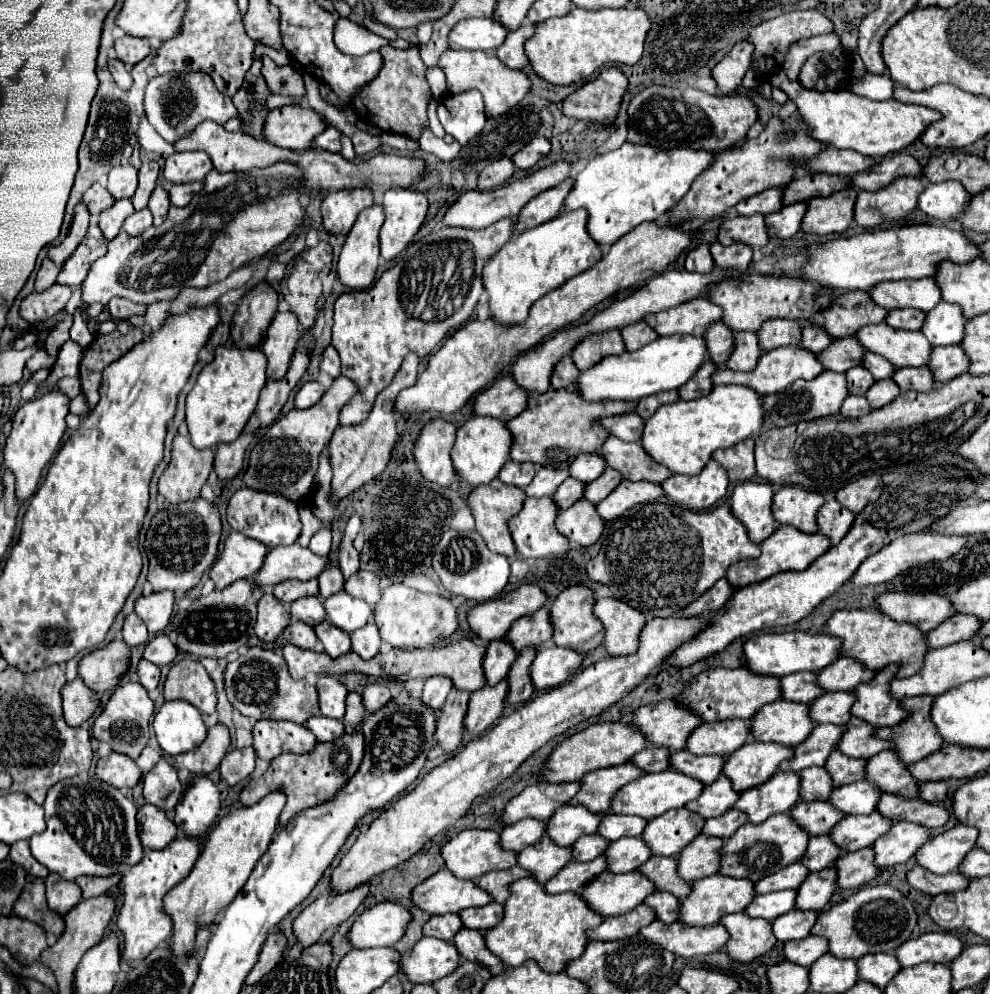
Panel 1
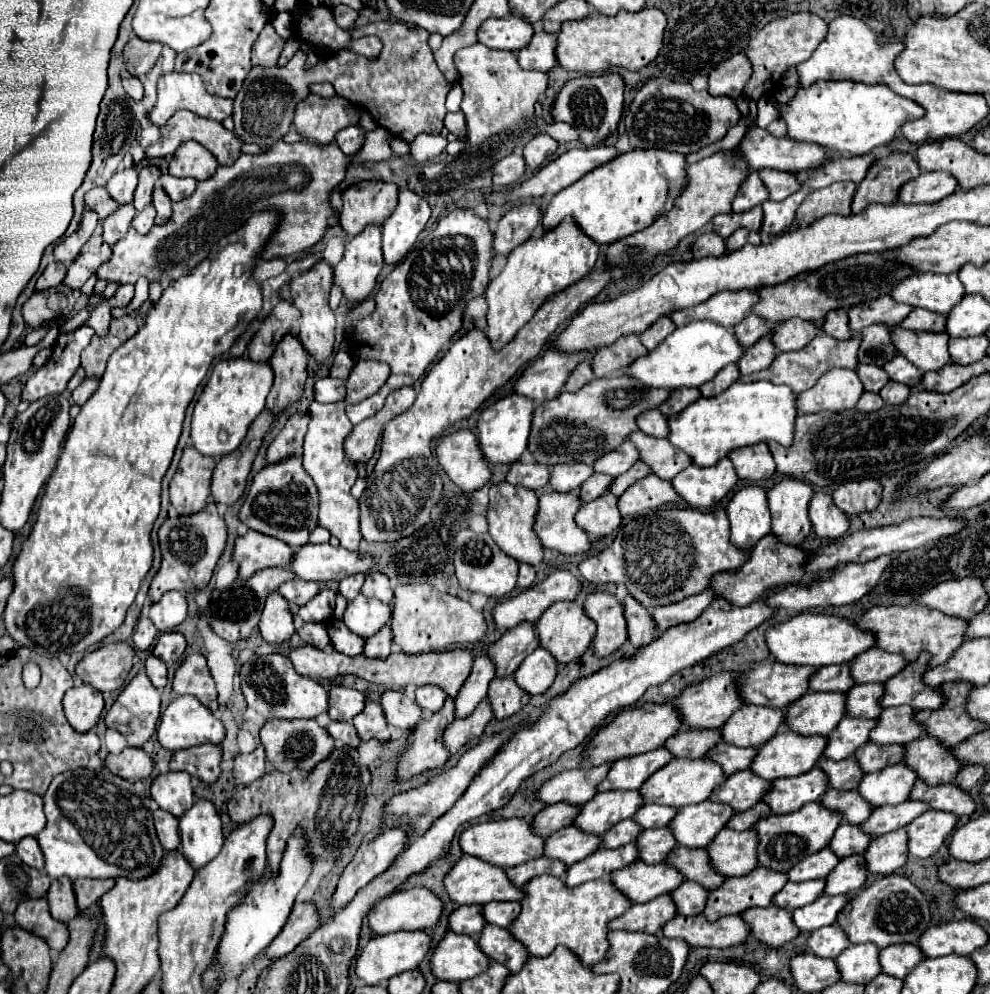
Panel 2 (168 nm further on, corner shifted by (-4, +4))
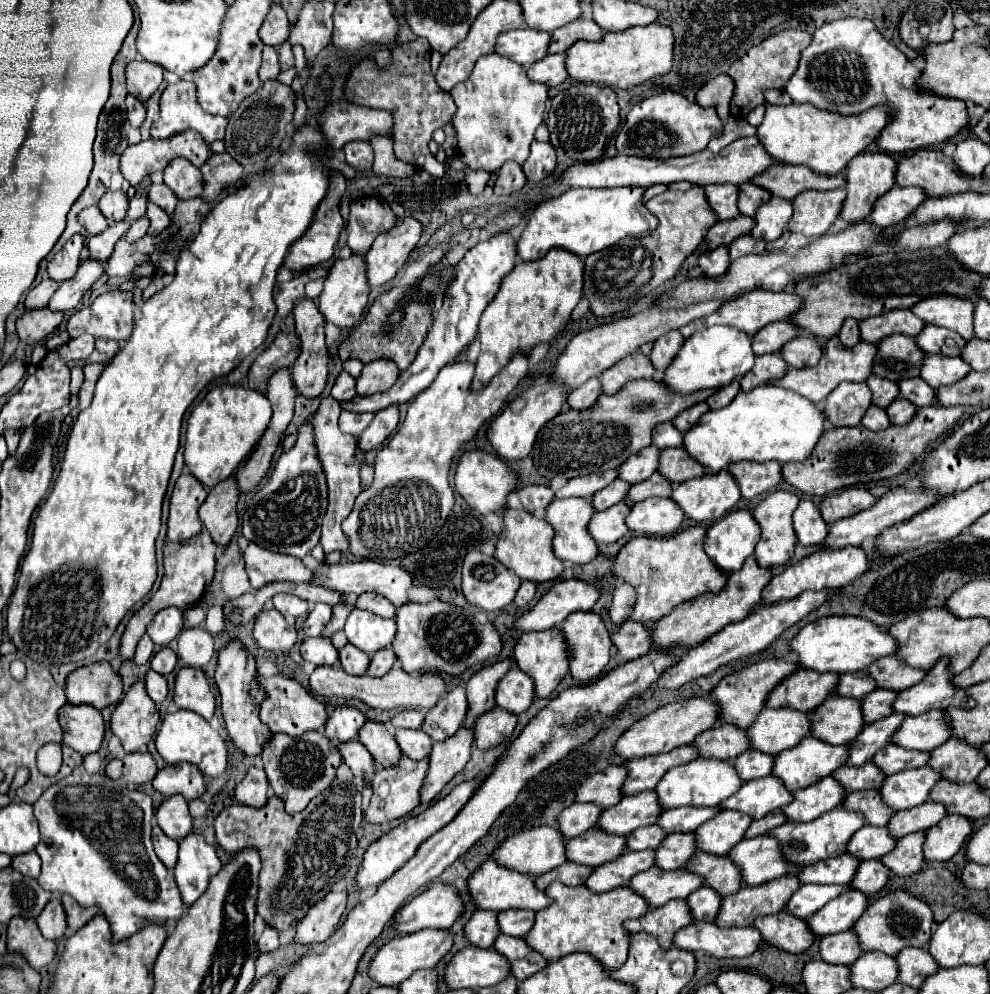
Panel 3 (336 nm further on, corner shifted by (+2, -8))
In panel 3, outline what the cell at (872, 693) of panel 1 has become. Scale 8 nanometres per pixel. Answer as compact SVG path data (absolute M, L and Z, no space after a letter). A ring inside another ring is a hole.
M947 658L937 660L933 668L927 670L921 684L909 686L897 694L893 702L893 712L905 716L919 716L931 710L947 710L951 704L955 708L973 708L973 700L961 688L951 686L951 674L947 672Z

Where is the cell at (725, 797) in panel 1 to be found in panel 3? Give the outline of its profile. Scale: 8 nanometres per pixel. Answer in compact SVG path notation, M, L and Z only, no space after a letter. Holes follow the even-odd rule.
M767 776L761 780L743 782L743 786L725 802L721 802L721 810L737 810L757 820L775 808L783 808L793 800L791 792L785 790L781 780L775 776Z

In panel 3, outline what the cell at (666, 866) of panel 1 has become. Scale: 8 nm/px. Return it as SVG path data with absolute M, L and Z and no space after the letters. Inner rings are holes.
M695 852L685 864L685 870L701 874L703 884L713 888L719 896L733 894L741 888L739 868L727 856L713 856L705 852Z

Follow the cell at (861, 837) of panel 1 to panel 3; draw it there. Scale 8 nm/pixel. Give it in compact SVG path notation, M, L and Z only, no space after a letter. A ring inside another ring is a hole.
M925 802L917 808L909 808L905 812L897 812L887 828L889 828L889 834L893 838L903 838L911 832L923 832L927 828L931 828L933 824L937 824L941 818L945 816L945 806L943 804L933 804L933 802Z

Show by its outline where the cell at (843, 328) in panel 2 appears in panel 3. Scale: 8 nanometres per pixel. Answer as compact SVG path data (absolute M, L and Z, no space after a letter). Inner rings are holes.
M855 318L845 320L845 324L841 326L841 332L837 334L837 338L839 338L839 342L845 348L853 348L859 342L859 326L857 326L857 320Z

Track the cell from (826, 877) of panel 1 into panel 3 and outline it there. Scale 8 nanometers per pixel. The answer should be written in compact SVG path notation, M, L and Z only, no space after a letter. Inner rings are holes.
M865 860L859 864L853 880L849 882L849 888L865 892L867 896L873 896L887 884L889 876L891 872L879 860Z

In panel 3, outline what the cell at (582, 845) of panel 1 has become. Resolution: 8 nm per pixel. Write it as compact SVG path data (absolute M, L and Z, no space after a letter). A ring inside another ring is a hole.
M645 826L637 828L635 832L627 834L627 850L647 850L647 848L657 848L659 842L665 838L665 832L659 826Z

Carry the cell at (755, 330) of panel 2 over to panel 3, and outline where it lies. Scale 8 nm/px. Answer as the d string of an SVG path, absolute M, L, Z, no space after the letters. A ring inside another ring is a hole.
M787 320L783 322L773 322L767 324L765 328L761 328L755 336L753 336L753 352L759 354L771 354L771 352L779 352L781 346L789 340L793 340L799 334L799 328Z

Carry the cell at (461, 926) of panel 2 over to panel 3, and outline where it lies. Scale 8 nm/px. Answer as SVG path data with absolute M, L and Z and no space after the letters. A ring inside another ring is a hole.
M477 910L477 912L473 912L473 916L465 924L463 932L465 932L467 940L473 946L491 948L493 940L499 936L497 914L495 912L489 912L489 910Z

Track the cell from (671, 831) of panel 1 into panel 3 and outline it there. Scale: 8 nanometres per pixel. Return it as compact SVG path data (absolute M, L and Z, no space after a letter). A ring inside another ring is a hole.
M721 810L717 812L717 816L713 816L713 820L707 820L705 824L701 824L701 828L697 828L697 832L693 832L693 836L697 836L697 850L723 856L731 846L743 840L749 824L751 818L745 814Z

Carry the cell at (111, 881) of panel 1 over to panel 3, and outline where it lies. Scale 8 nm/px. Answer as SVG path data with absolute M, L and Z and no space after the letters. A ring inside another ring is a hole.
M61 896L61 902L65 906L65 914L67 914L67 924L69 924L69 930L71 932L77 932L87 920L91 920L99 908L81 908L71 896Z

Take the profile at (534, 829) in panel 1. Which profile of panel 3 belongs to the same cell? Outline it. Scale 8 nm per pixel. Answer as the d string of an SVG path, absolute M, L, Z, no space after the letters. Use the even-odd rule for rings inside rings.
M571 804L557 818L557 830L563 838L573 838L597 824L601 808L595 804Z

